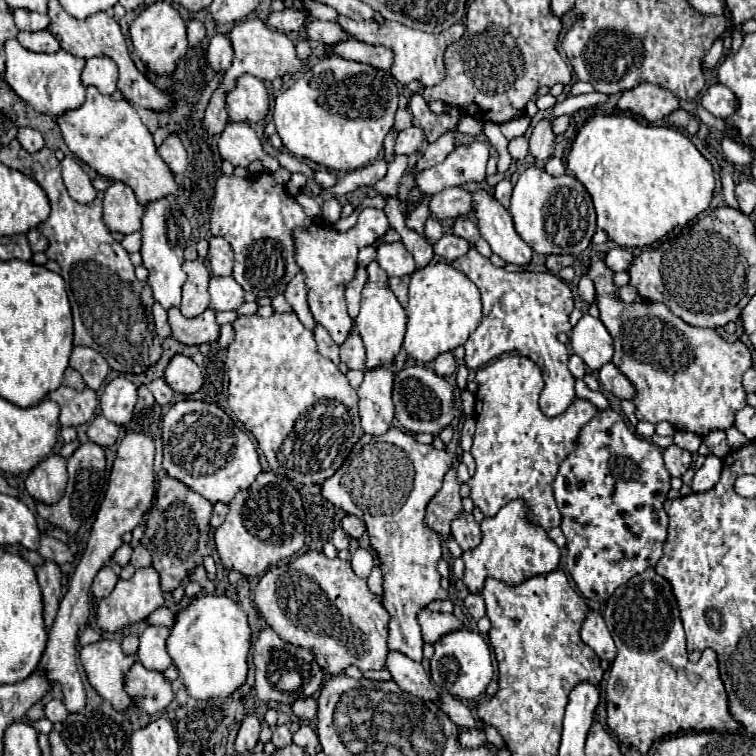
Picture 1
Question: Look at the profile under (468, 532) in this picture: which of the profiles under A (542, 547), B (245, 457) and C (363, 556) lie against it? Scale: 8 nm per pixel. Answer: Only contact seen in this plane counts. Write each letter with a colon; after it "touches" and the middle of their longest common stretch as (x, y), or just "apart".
A: touches (479, 541)
B: apart
C: apart

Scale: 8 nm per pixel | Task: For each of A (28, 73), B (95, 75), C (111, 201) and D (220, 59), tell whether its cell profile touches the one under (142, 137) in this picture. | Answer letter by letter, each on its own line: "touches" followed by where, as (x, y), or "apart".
A: touches (76, 106)
B: touches (99, 90)
C: touches (131, 190)
D: apart

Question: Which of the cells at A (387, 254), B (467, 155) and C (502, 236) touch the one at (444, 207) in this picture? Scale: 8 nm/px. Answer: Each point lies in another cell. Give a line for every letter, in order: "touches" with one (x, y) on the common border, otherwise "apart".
A: apart
B: touches (444, 188)
C: touches (472, 203)

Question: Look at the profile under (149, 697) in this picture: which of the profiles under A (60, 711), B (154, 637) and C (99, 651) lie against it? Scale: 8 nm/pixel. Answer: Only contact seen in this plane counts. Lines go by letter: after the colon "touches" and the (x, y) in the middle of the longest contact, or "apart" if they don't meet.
A: apart
B: touches (148, 668)
C: touches (124, 684)

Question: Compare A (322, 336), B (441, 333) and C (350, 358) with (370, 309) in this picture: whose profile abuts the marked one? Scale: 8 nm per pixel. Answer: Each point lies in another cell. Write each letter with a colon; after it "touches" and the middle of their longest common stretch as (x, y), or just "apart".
A: apart
B: touches (406, 325)
C: touches (364, 346)

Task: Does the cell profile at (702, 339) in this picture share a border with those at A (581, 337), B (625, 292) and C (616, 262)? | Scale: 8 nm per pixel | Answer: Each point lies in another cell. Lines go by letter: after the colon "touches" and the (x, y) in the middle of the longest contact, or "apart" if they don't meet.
A: touches (610, 335)
B: touches (623, 300)
C: touches (607, 265)

